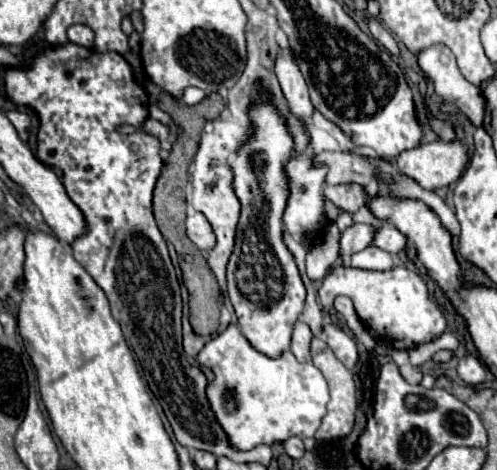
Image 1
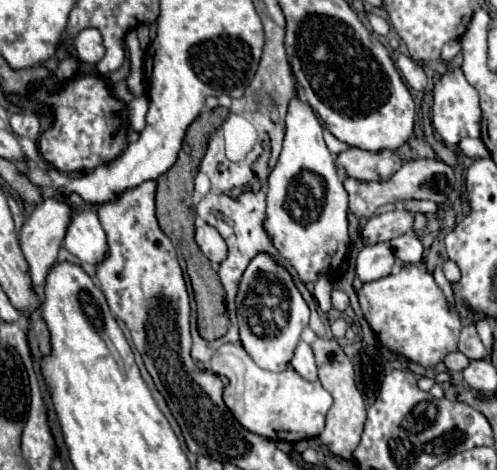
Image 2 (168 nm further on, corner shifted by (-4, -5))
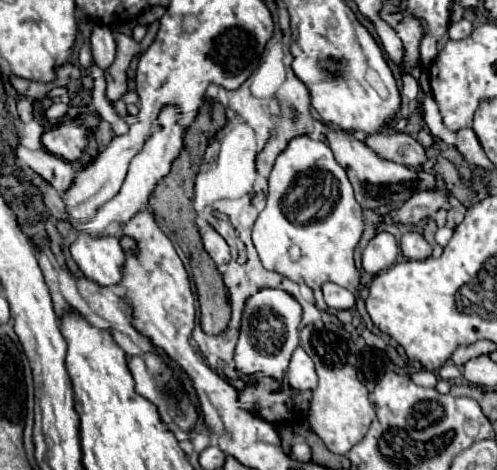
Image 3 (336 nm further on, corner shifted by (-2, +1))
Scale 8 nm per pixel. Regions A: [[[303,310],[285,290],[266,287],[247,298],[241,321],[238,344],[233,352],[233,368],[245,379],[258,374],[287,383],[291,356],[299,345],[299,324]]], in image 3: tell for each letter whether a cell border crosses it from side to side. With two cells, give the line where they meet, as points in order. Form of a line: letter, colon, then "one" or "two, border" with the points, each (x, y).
A: one

